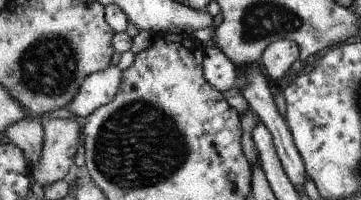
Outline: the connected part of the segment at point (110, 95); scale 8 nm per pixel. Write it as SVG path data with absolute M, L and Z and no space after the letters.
M110 65L86 77L78 95L67 108L77 117L88 117L116 97L122 83L122 72L118 66Z

